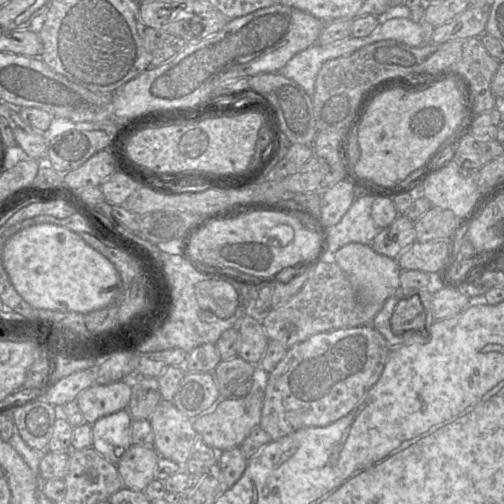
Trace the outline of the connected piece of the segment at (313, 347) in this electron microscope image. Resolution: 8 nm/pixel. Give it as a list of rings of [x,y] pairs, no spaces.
[[[371,324],[316,333],[294,344],[268,374],[262,374],[263,406],[259,426],[272,440],[315,426],[326,426],[348,415],[378,381],[391,347]]]

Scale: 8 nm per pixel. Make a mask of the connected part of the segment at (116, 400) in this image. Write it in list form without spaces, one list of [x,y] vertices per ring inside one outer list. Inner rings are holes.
[[[121,379],[109,384],[94,384],[82,391],[76,402],[85,422],[92,425],[99,418],[128,407],[131,380]]]

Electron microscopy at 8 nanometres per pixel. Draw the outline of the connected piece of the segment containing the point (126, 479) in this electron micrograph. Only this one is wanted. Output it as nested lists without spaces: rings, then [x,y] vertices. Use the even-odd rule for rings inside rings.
[[[132,445],[117,463],[123,486],[134,491],[144,491],[155,479],[159,457],[154,446]]]

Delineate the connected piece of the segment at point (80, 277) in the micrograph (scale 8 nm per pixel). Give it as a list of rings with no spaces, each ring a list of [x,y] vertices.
[[[40,223],[21,229],[6,241],[1,259],[16,292],[38,309],[88,313],[106,307],[117,294],[119,273],[114,265],[79,234],[60,225]]]

